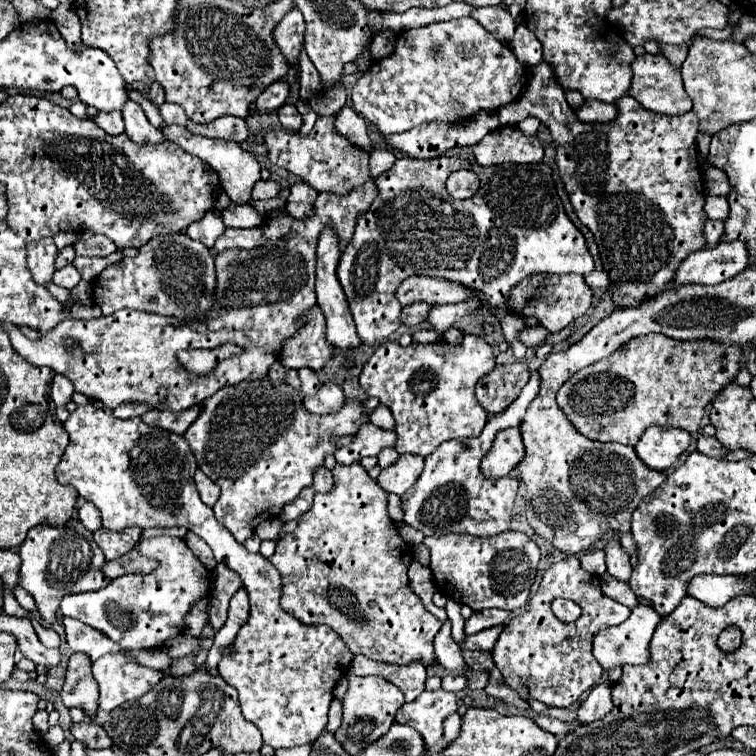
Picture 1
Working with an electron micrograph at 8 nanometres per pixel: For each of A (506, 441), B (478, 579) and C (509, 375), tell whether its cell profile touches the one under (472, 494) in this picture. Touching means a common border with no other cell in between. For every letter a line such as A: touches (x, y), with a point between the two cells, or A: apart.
A: touches (488, 451)
B: touches (468, 534)
C: touches (515, 399)

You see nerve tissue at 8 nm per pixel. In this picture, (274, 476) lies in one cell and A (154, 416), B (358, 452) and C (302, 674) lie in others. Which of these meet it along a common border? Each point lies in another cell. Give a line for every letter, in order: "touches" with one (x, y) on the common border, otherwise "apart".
A: touches (194, 420)
B: touches (358, 429)
C: touches (225, 527)

